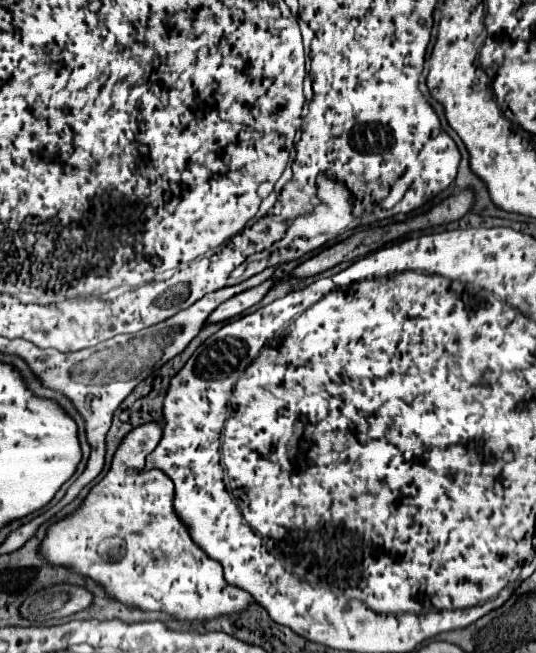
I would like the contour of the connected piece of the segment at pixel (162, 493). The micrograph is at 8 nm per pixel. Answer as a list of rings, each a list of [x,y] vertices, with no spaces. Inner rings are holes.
[[[161,422],[141,424],[141,428],[133,428],[133,432],[127,432],[113,454],[109,472],[89,490],[77,510],[47,526],[45,538],[39,544],[39,552],[53,568],[67,568],[77,572],[79,576],[87,576],[101,584],[111,600],[137,610],[167,612],[179,622],[203,622],[223,614],[245,612],[245,608],[253,604],[253,598],[241,588],[229,586],[225,582],[221,564],[209,558],[193,542],[193,538],[189,536],[189,528],[185,528],[183,520],[177,516],[177,512],[173,512],[173,482],[169,480],[169,476],[165,476],[165,472],[157,468],[145,468],[147,454],[155,450],[157,442],[161,440],[161,432]]]

